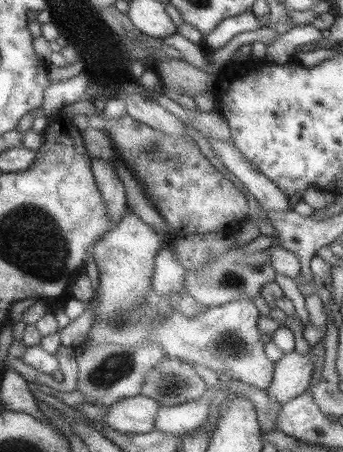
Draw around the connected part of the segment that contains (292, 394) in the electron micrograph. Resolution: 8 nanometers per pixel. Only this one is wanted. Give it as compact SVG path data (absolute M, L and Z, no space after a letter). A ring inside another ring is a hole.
M313 348L301 354L294 350L284 353L284 357L274 363L273 380L267 388L271 401L283 406L307 391L315 364Z

